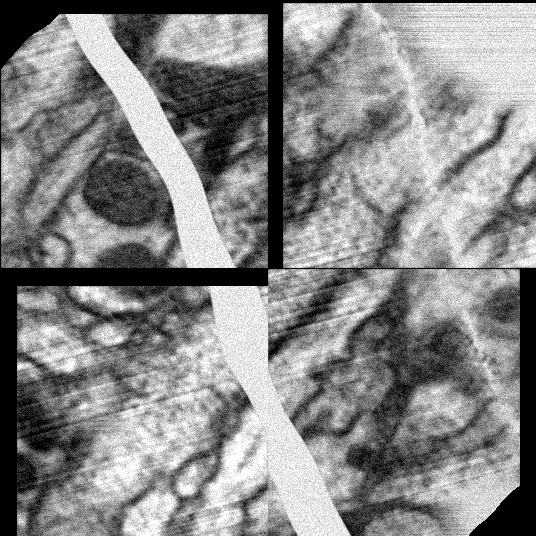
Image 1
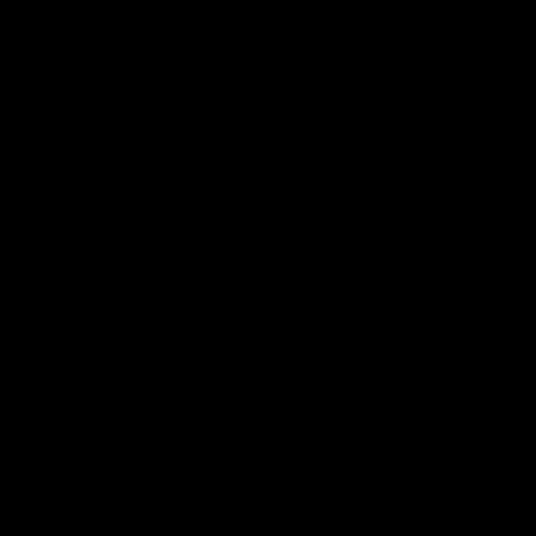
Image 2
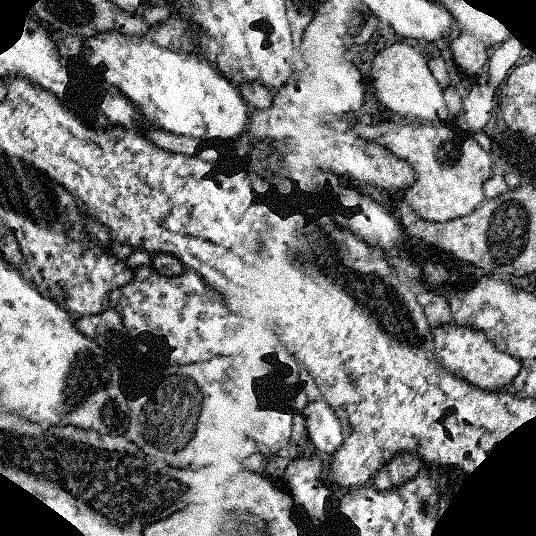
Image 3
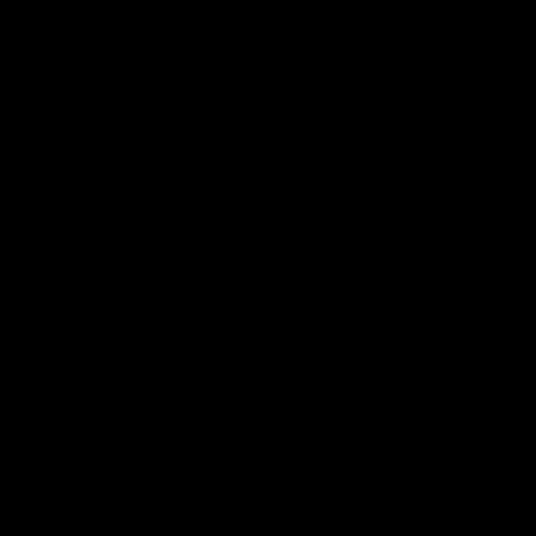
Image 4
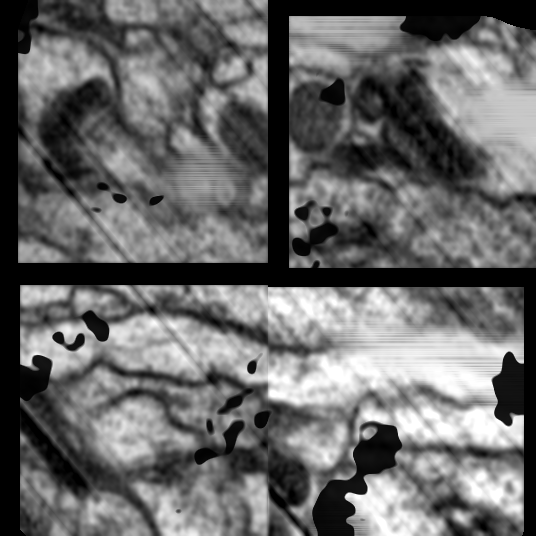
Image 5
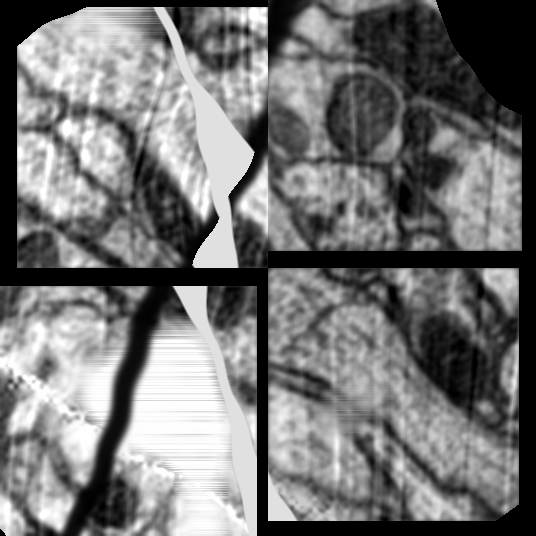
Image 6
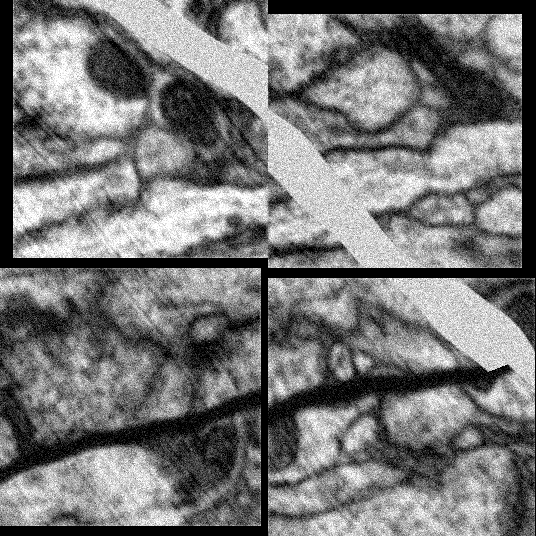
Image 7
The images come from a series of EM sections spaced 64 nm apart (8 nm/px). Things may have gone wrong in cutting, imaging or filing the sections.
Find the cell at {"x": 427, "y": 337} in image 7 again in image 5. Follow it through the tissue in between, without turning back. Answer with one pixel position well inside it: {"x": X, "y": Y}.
{"x": 125, "y": 160}

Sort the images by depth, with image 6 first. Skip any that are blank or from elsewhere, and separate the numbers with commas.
6, 3, 1, 5, 7

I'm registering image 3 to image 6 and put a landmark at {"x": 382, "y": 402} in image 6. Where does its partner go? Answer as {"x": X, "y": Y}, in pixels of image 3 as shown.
{"x": 97, "y": 140}

